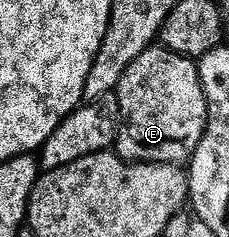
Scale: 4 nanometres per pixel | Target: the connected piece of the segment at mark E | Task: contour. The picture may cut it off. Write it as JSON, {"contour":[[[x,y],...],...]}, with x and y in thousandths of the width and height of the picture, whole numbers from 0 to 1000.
{"contour":[[[664,190],[546,291],[511,397],[524,422],[572,418],[572,489],[550,489],[546,532],[524,549],[511,591],[511,650],[559,679],[629,688],[812,692],[869,624],[886,565],[904,557],[913,456],[886,388],[886,346],[869,321],[869,274],[847,249],[817,249],[707,190]]]}

